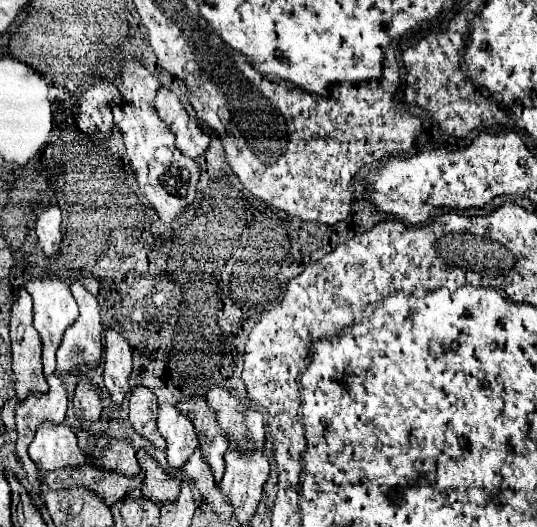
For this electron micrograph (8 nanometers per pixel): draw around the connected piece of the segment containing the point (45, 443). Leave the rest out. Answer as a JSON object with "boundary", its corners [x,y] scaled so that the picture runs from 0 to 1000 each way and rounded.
{"boundary":[[[78,805],[52,850],[56,869],[82,892],[97,896],[123,884],[156,884],[160,865],[145,850],[142,824],[123,805]]]}

